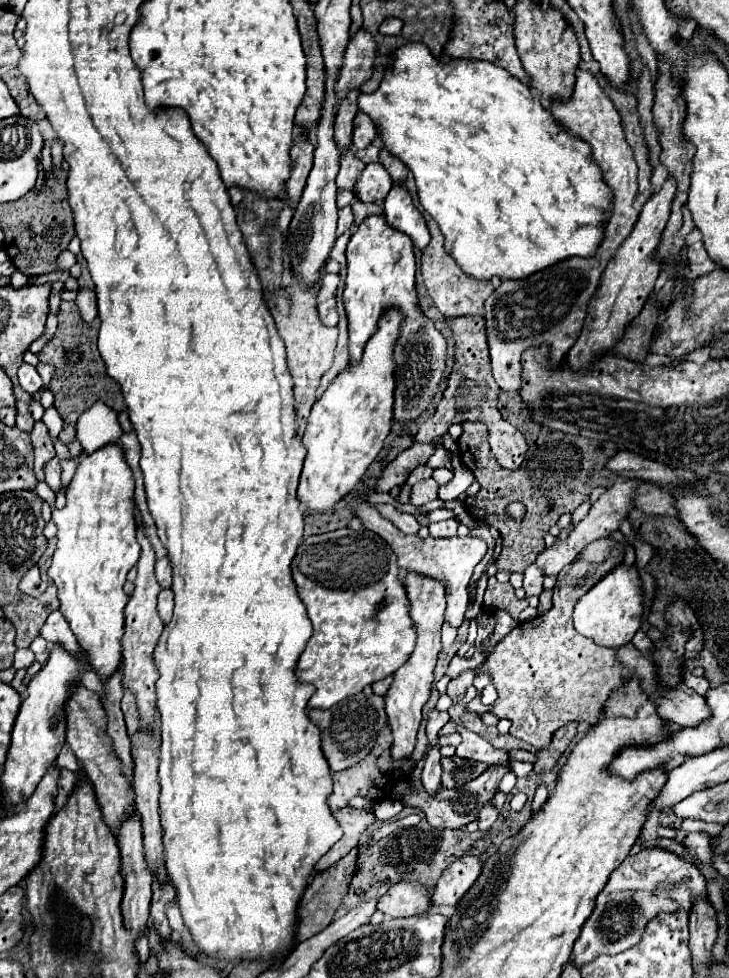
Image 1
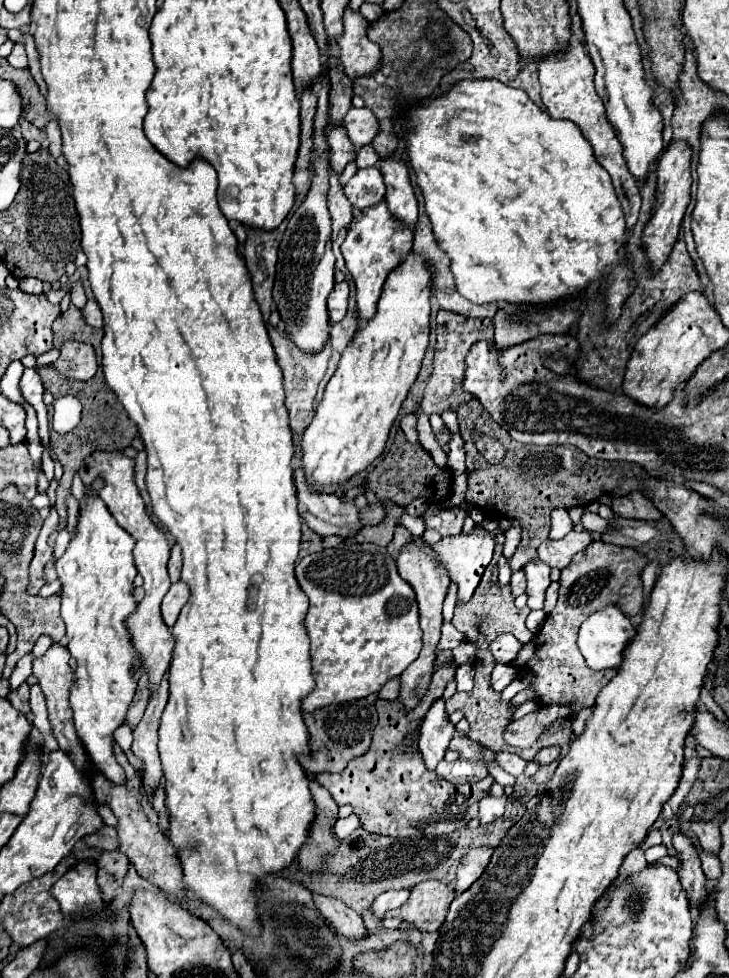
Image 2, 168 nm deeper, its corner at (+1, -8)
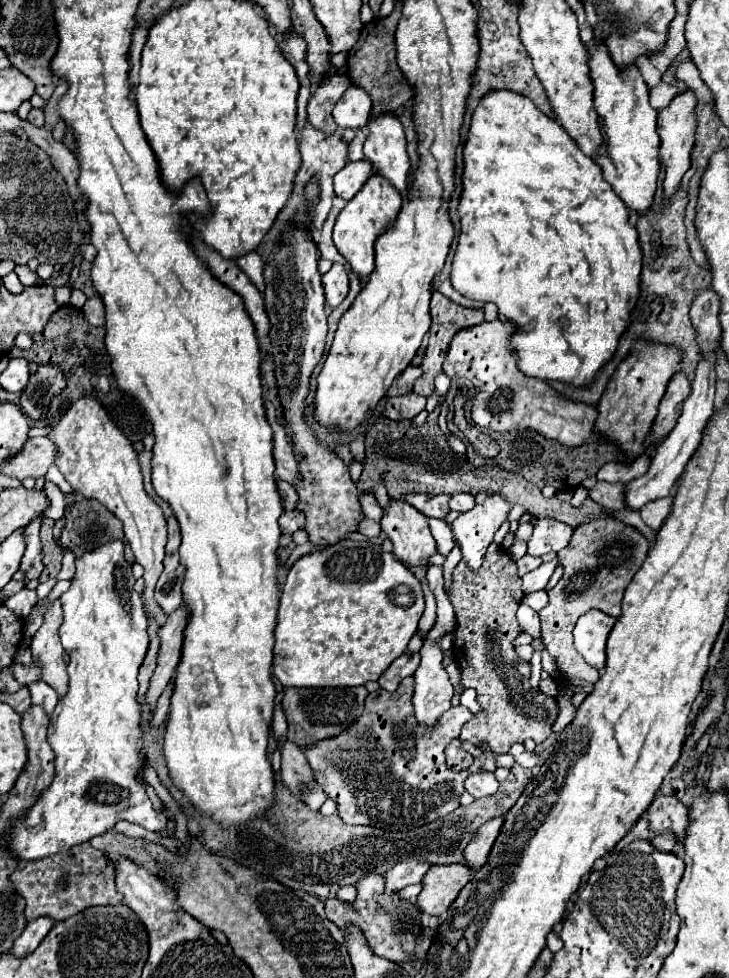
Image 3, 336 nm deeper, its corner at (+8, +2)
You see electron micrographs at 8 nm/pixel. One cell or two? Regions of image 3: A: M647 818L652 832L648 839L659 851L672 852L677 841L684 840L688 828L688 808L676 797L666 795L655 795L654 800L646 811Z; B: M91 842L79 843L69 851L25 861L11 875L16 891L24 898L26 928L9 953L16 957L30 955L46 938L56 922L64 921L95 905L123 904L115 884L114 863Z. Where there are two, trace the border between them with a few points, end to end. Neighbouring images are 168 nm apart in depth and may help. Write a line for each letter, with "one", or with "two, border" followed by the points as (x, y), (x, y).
A: two, border (652, 834), (659, 834), (663, 830), (668, 829), (678, 840)
B: two, border (56, 921), (49, 916), (41, 915), (27, 922)

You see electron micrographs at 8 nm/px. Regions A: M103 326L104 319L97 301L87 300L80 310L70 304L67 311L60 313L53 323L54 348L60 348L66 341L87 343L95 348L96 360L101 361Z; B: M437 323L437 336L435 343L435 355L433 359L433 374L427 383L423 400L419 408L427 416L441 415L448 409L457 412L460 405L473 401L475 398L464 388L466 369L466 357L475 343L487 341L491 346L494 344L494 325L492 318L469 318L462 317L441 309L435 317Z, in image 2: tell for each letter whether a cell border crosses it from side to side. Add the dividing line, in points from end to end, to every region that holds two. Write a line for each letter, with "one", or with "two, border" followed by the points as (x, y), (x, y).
A: two, border (80, 309), (81, 316), (90, 326), (101, 328)
B: one

